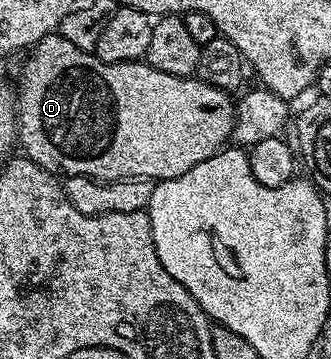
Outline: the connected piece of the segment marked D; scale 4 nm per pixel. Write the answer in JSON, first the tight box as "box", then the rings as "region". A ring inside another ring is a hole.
{"box":[16,34,235,182],"region":[[[61,34],[45,36],[39,44],[34,45],[26,65],[22,68],[22,85],[17,85],[16,95],[18,98],[18,144],[24,151],[25,159],[31,160],[36,166],[40,166],[46,172],[68,176],[87,176],[89,180],[109,182],[111,180],[131,180],[137,176],[149,178],[155,182],[176,178],[184,174],[184,170],[192,170],[204,158],[212,158],[212,154],[222,151],[227,147],[228,141],[234,135],[234,109],[235,101],[231,93],[220,90],[216,86],[204,83],[194,76],[173,76],[164,74],[164,70],[156,70],[151,64],[145,62],[131,62],[129,64],[106,64],[94,55],[93,52],[85,52],[72,42],[68,42]]]}

